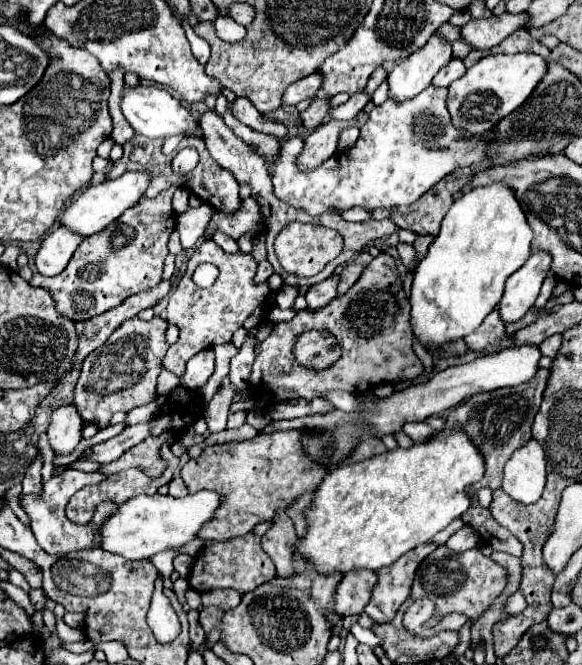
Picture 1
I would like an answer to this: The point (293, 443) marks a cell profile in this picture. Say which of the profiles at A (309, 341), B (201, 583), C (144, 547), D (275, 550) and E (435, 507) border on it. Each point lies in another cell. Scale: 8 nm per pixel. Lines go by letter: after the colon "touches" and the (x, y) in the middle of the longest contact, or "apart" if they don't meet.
A: apart
B: touches (227, 540)
C: touches (215, 509)
D: touches (276, 510)
E: touches (320, 482)

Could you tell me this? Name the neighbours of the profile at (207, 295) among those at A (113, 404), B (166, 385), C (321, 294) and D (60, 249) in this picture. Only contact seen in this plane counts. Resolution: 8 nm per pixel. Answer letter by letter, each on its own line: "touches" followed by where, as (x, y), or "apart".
A: touches (163, 357)
B: touches (172, 372)
C: apart
D: apart

